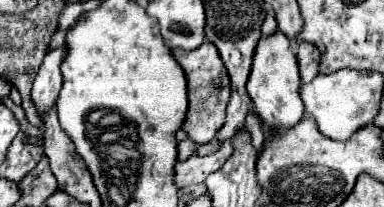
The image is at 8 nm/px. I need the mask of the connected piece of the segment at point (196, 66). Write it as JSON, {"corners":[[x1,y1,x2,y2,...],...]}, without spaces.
{"corners":[[209,41,203,43,195,51,173,49,171,53,177,59,177,63,183,67,183,71,187,75,187,87,189,87,189,111,187,111,183,129,187,131,191,141,207,143,207,141,215,139,215,135,221,129,223,119,225,119,225,105,227,105,229,93,231,93,231,87,229,87,231,81,229,81,227,69,219,57,217,47]]}

